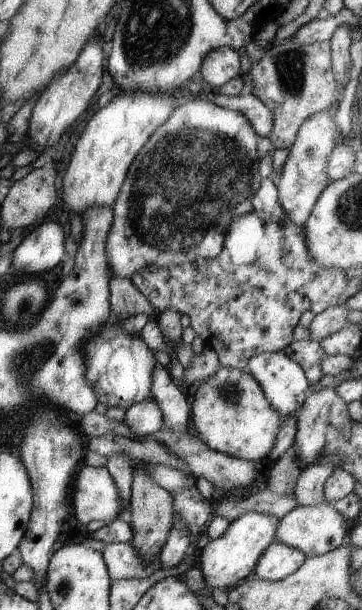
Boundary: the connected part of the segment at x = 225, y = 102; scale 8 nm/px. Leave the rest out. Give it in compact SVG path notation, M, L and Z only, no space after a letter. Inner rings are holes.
M250 92L238 96L225 96L221 94L213 94L209 98L210 102L215 102L222 108L237 110L254 126L255 132L259 136L265 138L271 134L273 116L271 110L263 104L259 98L252 96Z

